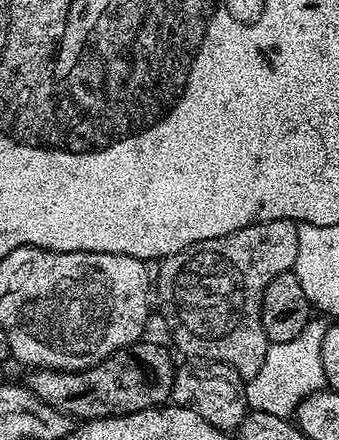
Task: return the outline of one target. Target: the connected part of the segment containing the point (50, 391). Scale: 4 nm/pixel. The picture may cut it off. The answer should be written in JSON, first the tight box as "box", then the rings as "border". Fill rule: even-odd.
{"box":[25,339,177,422],"border":[[[140,339],[138,344],[131,344],[128,348],[117,350],[113,354],[109,354],[109,358],[97,362],[97,366],[86,368],[80,372],[58,372],[48,368],[28,371],[26,373],[27,380],[25,379],[26,387],[45,402],[49,402],[49,406],[61,410],[79,422],[121,416],[128,412],[140,412],[166,405],[171,399],[177,364],[176,361],[171,361],[170,354],[161,345],[154,344],[153,341],[147,339]]]}

